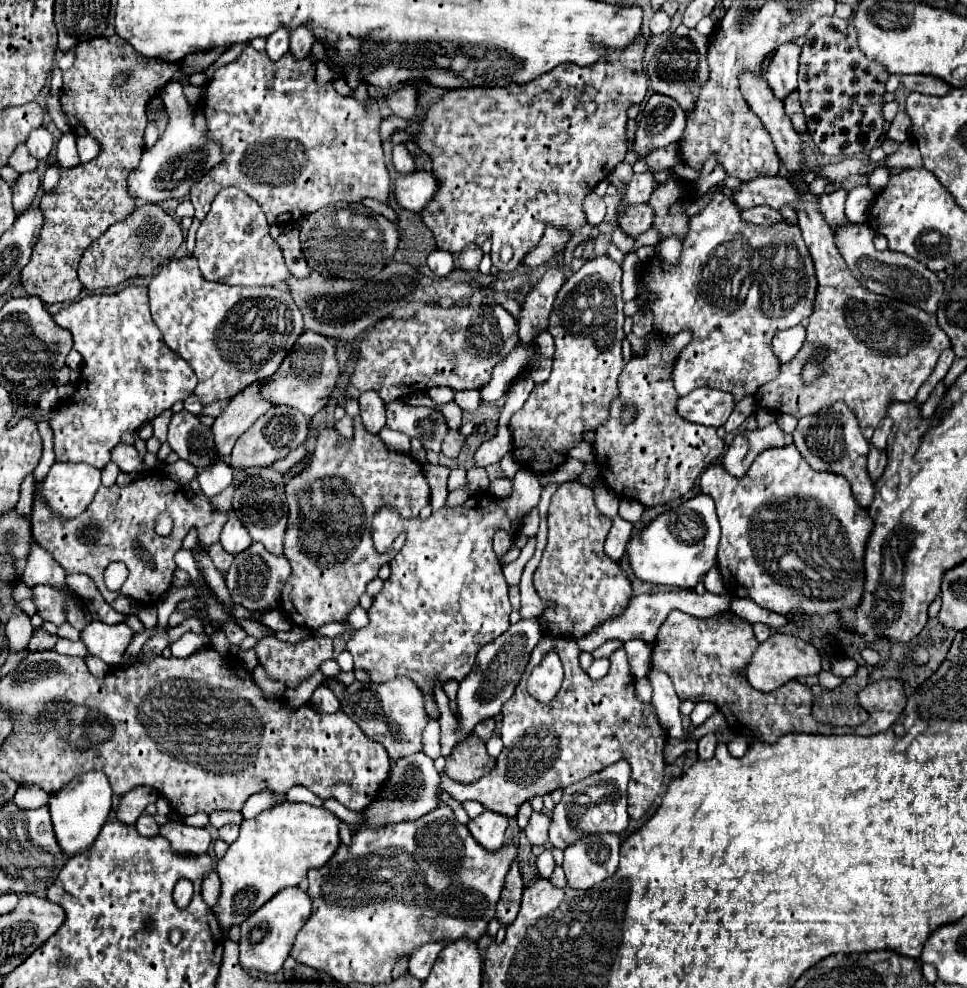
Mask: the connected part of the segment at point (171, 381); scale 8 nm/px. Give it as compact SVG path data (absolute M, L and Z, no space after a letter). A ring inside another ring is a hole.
M129 287L115 295L87 295L61 309L55 315L55 321L73 333L73 347L83 355L85 361L81 375L87 375L81 377L73 397L61 401L59 407L51 413L57 461L89 463L97 469L103 469L109 463L111 449L119 443L125 431L139 429L165 409L171 409L173 403L185 401L189 395L193 395L197 377L193 369L165 345L163 335L151 317L145 287Z

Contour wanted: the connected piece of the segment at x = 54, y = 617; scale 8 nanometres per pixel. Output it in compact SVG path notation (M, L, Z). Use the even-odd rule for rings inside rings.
M37 585L31 591L33 591L37 615L41 615L45 621L55 623L57 627L63 625L65 623L63 601L59 601L59 593L55 593L55 589L51 589L49 585Z

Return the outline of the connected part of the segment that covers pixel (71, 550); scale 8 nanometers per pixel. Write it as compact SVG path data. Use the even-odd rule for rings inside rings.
M165 473L141 475L125 487L101 485L95 499L87 507L87 513L75 521L55 517L47 507L39 505L39 501L41 499L35 501L33 511L33 537L37 545L49 551L67 573L85 573L93 577L107 603L113 603L117 595L131 597L139 603L157 603L159 597L171 587L171 577L175 571L173 555L177 549L181 549L181 541L189 529L195 525L201 541L209 547L211 543L219 541L219 533L225 525L225 517L211 517L207 497L197 495L191 501L181 485L175 485L175 481L171 481ZM161 513L173 517L173 529L167 537L155 533L155 519ZM113 561L121 561L129 569L129 577L119 591L109 591L103 581L103 571Z

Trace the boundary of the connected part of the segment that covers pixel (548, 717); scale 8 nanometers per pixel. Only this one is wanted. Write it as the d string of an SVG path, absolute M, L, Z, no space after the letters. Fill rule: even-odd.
M543 637L533 649L513 697L503 705L503 753L497 757L497 767L471 785L449 781L447 775L441 775L441 791L447 791L455 801L463 803L473 799L483 803L489 811L515 817L517 809L531 797L551 793L559 787L565 789L619 759L627 759L634 774L634 780L627 788L628 814L633 821L643 819L663 787L663 747L667 735L659 725L655 707L651 703L641 705L641 701L635 699L635 681L629 673L625 649L619 647L613 651L609 661L609 673L603 679L593 681L579 667L579 647L575 641L551 641L551 637ZM551 649L557 649L563 661L565 679L557 697L551 703L541 705L527 693L525 683L529 671L533 671Z

